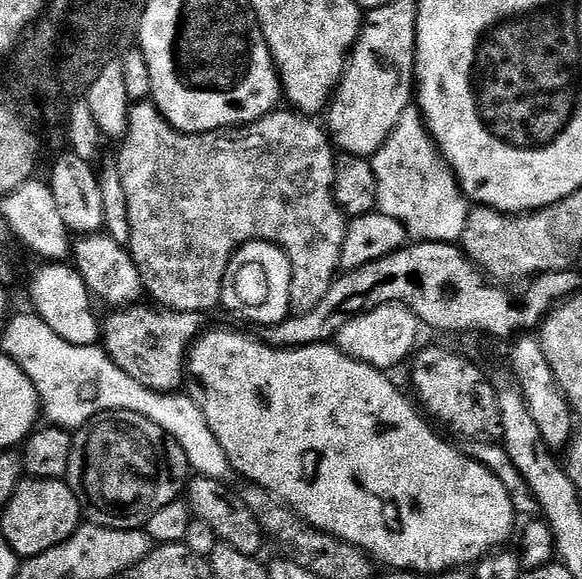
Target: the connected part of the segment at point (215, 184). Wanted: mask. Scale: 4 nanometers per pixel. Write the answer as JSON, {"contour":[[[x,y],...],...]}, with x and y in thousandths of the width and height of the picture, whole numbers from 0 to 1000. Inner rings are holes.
{"contour":[[[256,171],[225,178],[220,197],[220,218],[215,235],[208,237],[210,257],[203,263],[199,282],[206,294],[206,314],[213,321],[213,337],[220,342],[220,390],[223,392],[223,420],[220,434],[232,459],[239,466],[246,499],[258,508],[266,527],[296,539],[338,539],[354,542],[359,532],[375,532],[381,523],[381,475],[388,470],[388,456],[402,430],[426,415],[464,415],[478,421],[495,439],[502,459],[502,501],[498,503],[500,534],[524,535],[540,532],[550,515],[567,497],[569,484],[582,475],[588,454],[588,428],[595,423],[596,375],[574,342],[574,301],[577,295],[576,257],[564,240],[562,230],[552,219],[538,214],[534,202],[514,197],[503,190],[473,190],[447,204],[436,214],[419,214],[376,225],[371,228],[311,228],[284,207],[271,185]]]}

